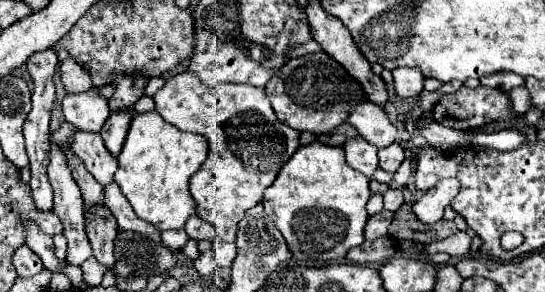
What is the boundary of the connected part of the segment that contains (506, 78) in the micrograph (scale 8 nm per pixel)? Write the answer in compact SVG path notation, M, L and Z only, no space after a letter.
M499 72L499 74L491 74L491 76L483 76L481 84L489 86L489 88L503 88L509 92L511 88L523 86L525 78L519 74L513 74L513 72Z

